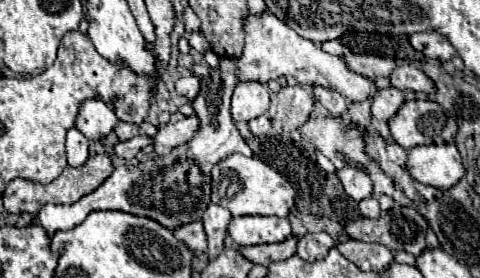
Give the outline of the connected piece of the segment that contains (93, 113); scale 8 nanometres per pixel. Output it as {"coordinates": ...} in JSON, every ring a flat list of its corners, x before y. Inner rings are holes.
{"coordinates":[[85,100,81,104,79,116,77,116,77,130,93,140,93,142,101,142,107,134,111,134,117,126,117,116,113,114,113,110,109,106,105,106,101,100]]}

